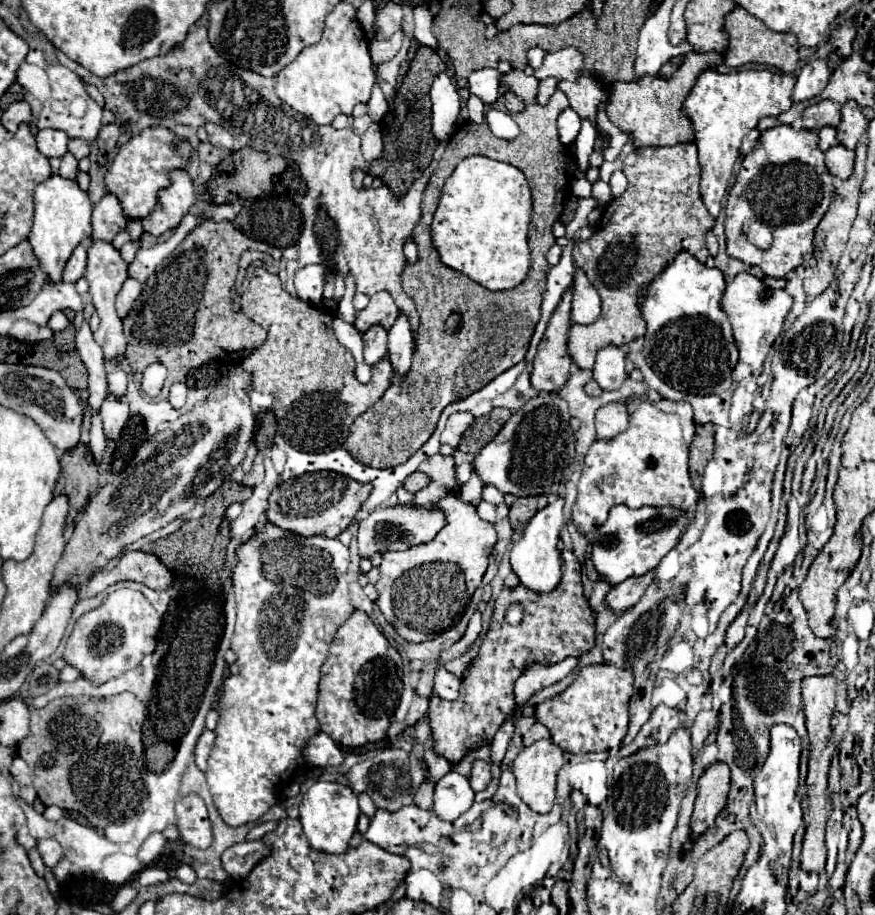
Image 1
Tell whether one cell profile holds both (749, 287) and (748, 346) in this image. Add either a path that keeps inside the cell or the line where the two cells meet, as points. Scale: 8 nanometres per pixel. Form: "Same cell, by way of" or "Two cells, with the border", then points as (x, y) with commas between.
Same cell, by way of (750, 317)

